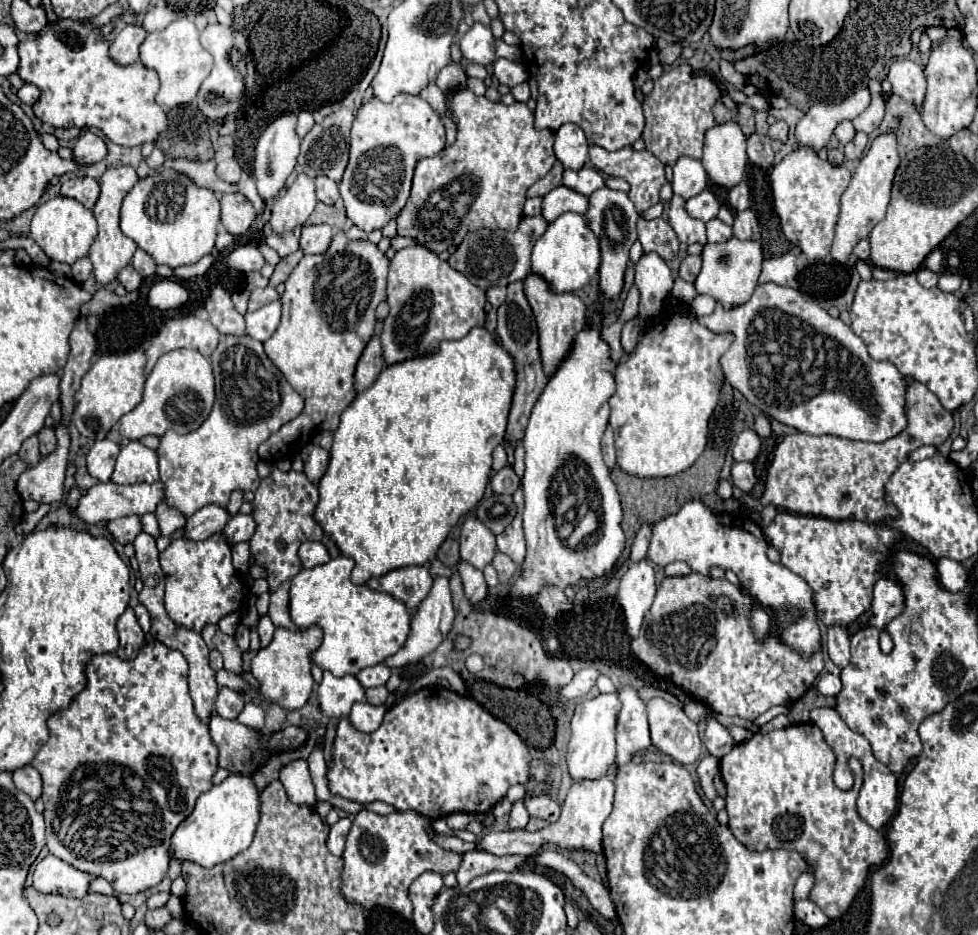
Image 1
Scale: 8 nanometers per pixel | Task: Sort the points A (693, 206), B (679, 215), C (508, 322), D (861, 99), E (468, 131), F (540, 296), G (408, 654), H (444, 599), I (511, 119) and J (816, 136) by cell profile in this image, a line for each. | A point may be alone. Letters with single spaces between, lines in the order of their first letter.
A
B
C
D J
E I
F
G H

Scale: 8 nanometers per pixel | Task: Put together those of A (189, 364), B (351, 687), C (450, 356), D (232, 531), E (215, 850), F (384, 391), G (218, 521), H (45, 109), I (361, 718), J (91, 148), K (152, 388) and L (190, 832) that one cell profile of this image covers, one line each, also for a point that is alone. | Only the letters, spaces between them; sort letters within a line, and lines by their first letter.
A K
B
C F
D
E L
G
H
I
J

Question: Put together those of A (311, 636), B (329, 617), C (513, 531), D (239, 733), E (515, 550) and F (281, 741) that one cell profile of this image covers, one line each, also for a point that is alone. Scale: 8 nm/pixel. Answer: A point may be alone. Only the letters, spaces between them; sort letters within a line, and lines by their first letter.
A
B
C E
D F

